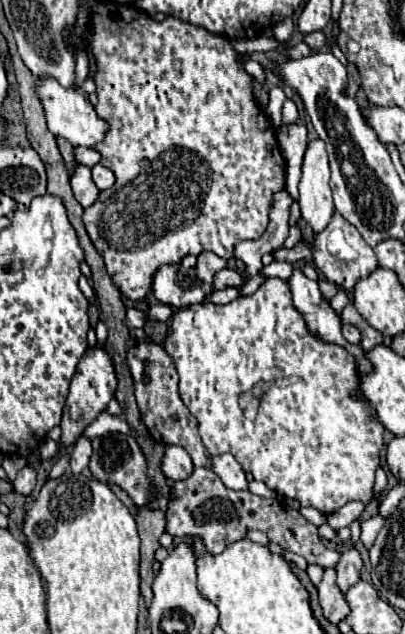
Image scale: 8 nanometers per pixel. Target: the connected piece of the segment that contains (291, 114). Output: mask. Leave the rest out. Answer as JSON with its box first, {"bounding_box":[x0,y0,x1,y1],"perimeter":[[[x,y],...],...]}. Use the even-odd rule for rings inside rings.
{"bounding_box":[282,99,298,125],"perimeter":[[[286,99],[284,109],[282,109],[282,123],[284,123],[284,125],[292,125],[296,119],[298,119],[298,109],[296,109],[296,105],[294,105],[292,99]]]}

